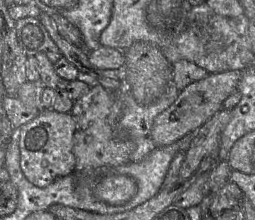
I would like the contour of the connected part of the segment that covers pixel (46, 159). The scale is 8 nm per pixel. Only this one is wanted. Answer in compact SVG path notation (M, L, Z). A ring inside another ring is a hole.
M39 79L25 81L17 98L26 106L36 108L39 114L19 128L20 167L25 177L37 187L46 187L56 179L74 173L76 159L73 153L73 135L76 128L71 113L60 113L43 108L41 93L45 86Z

